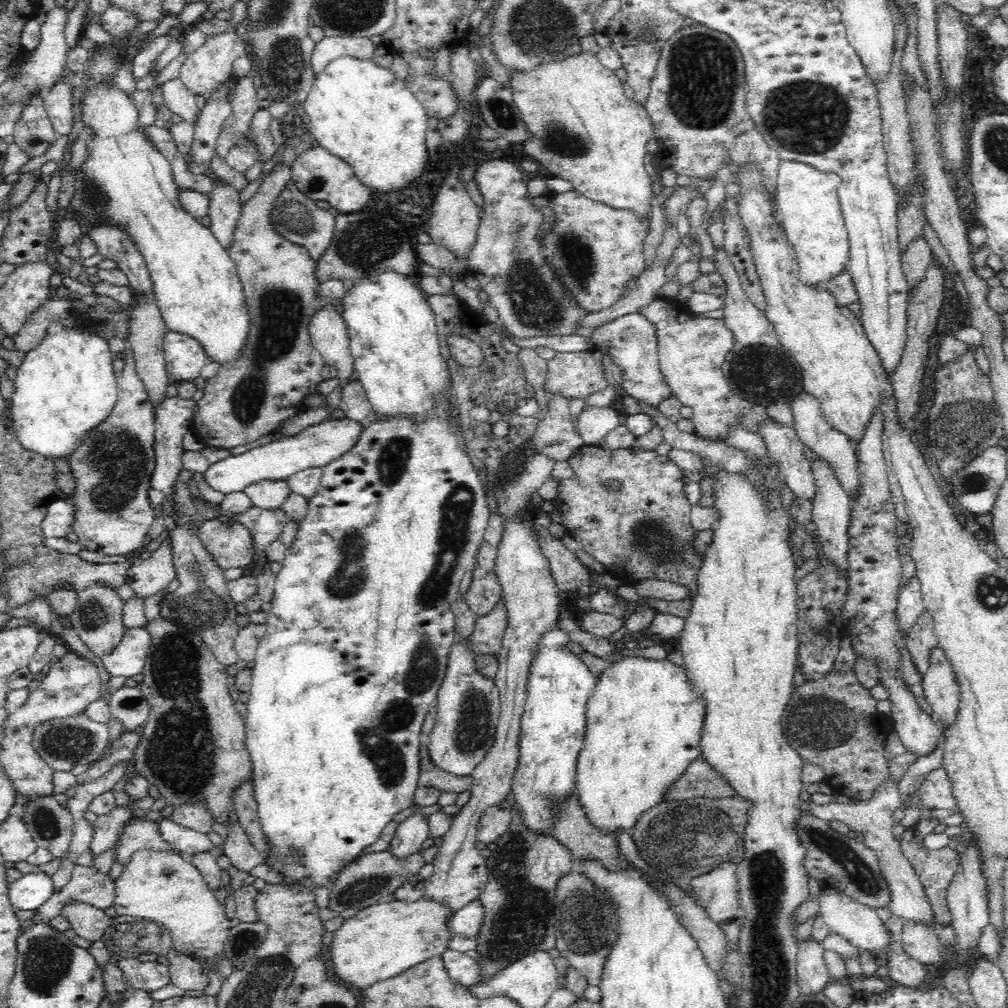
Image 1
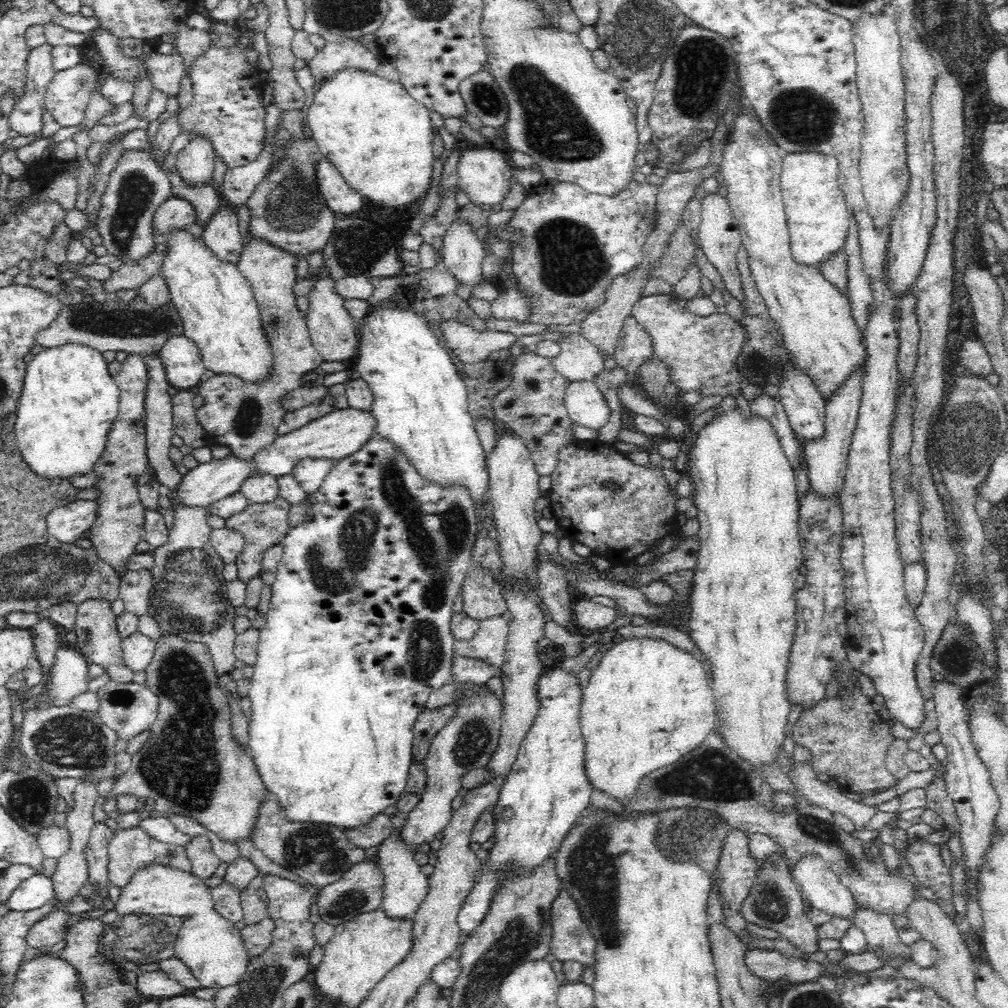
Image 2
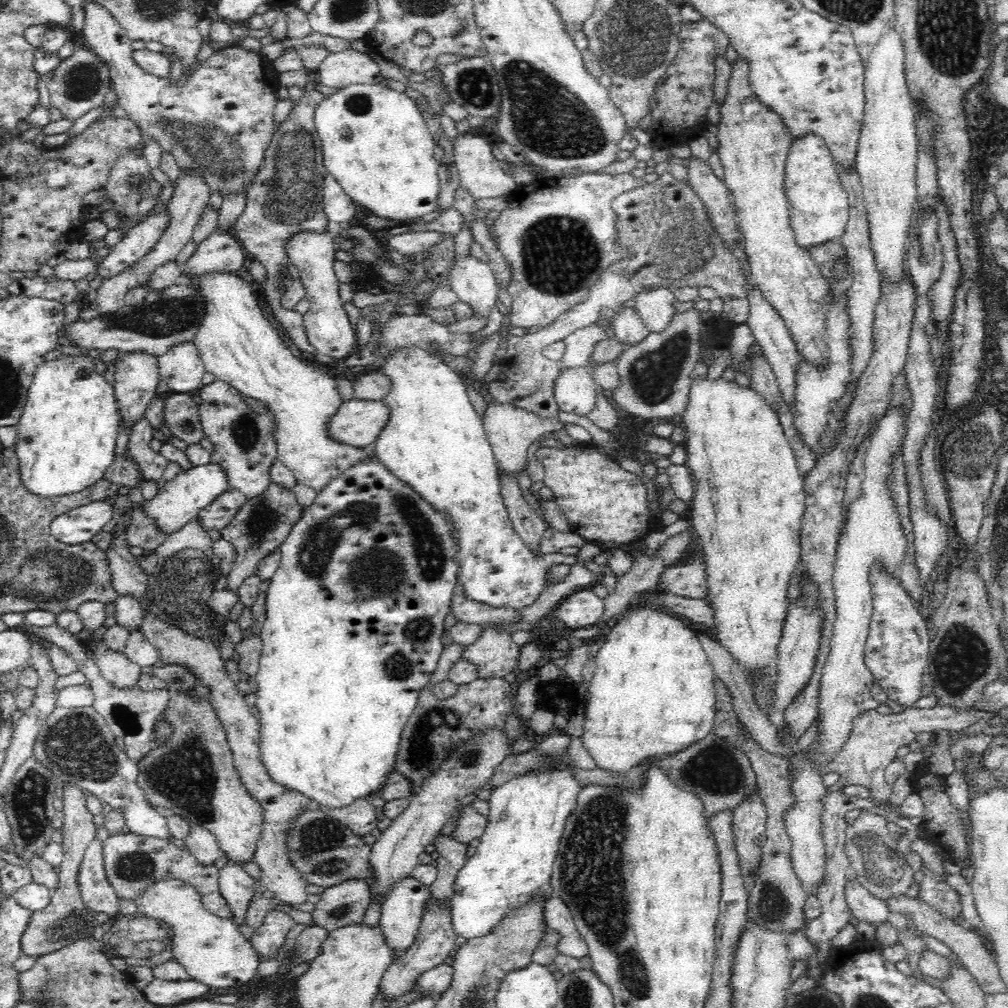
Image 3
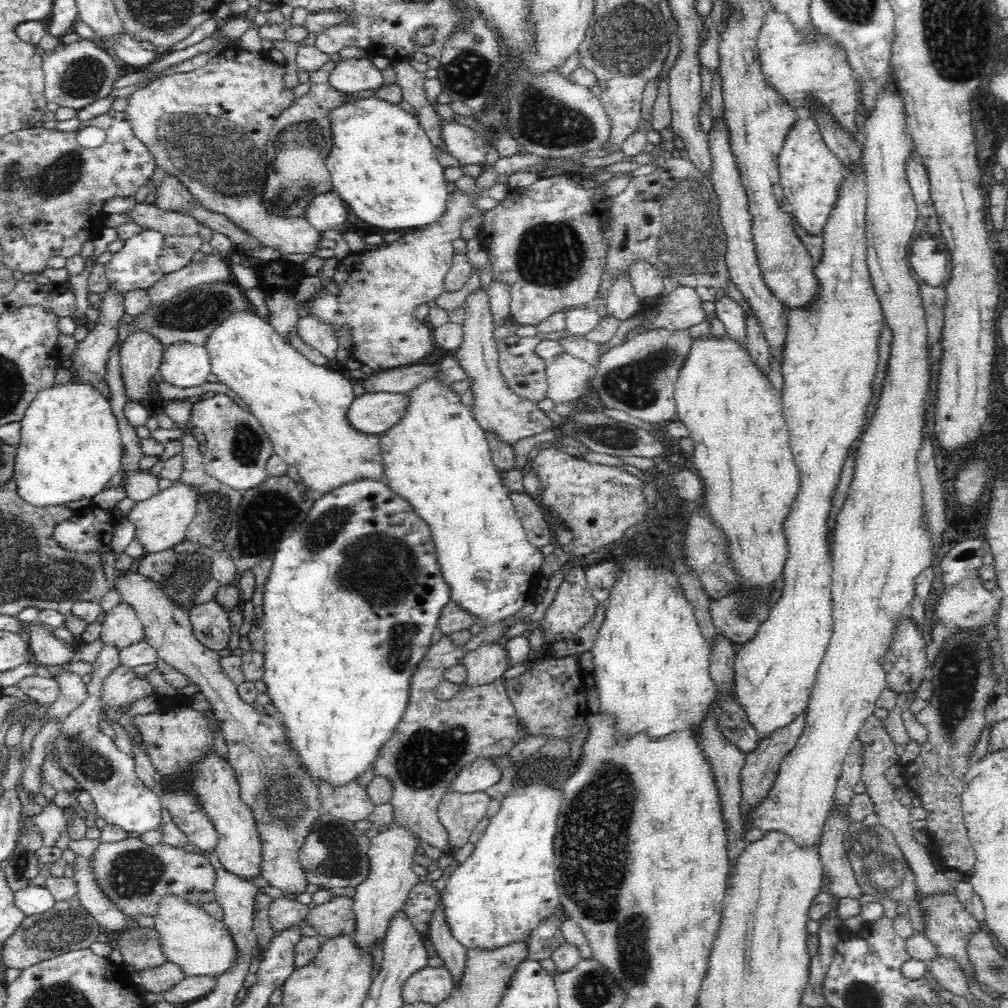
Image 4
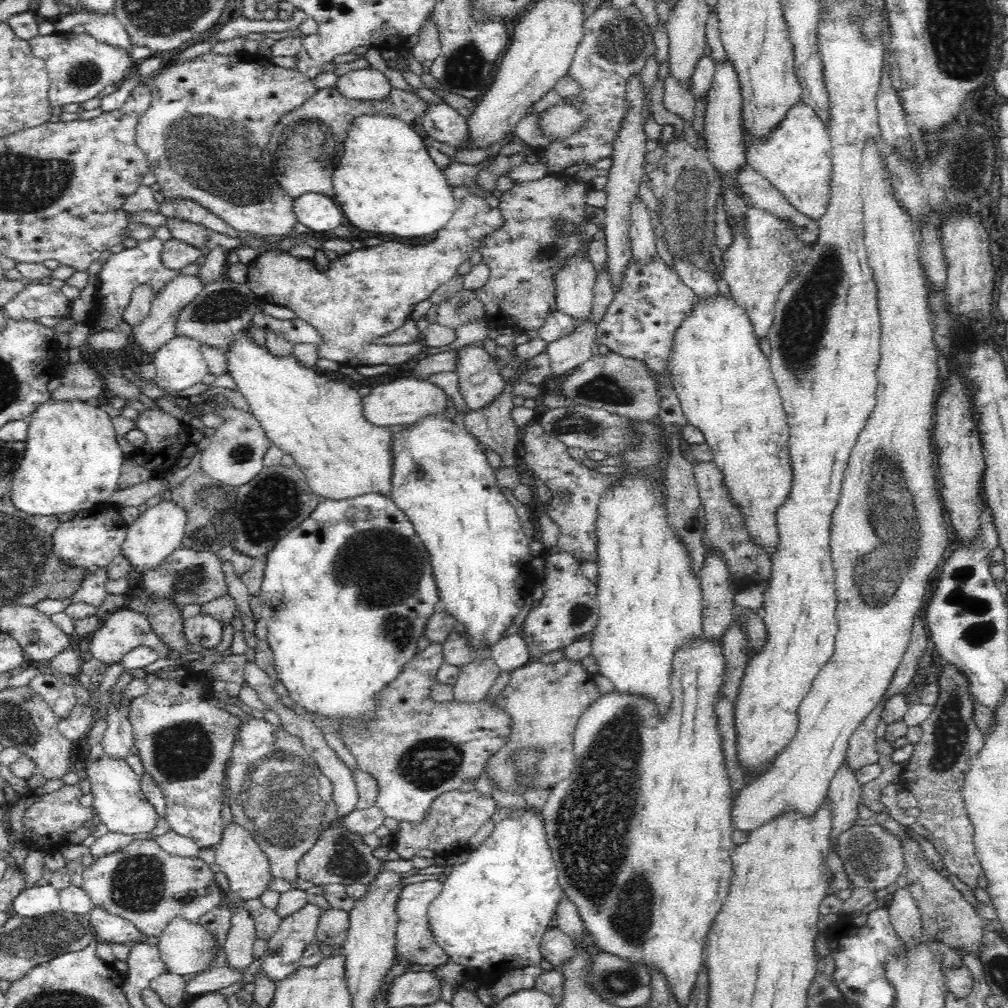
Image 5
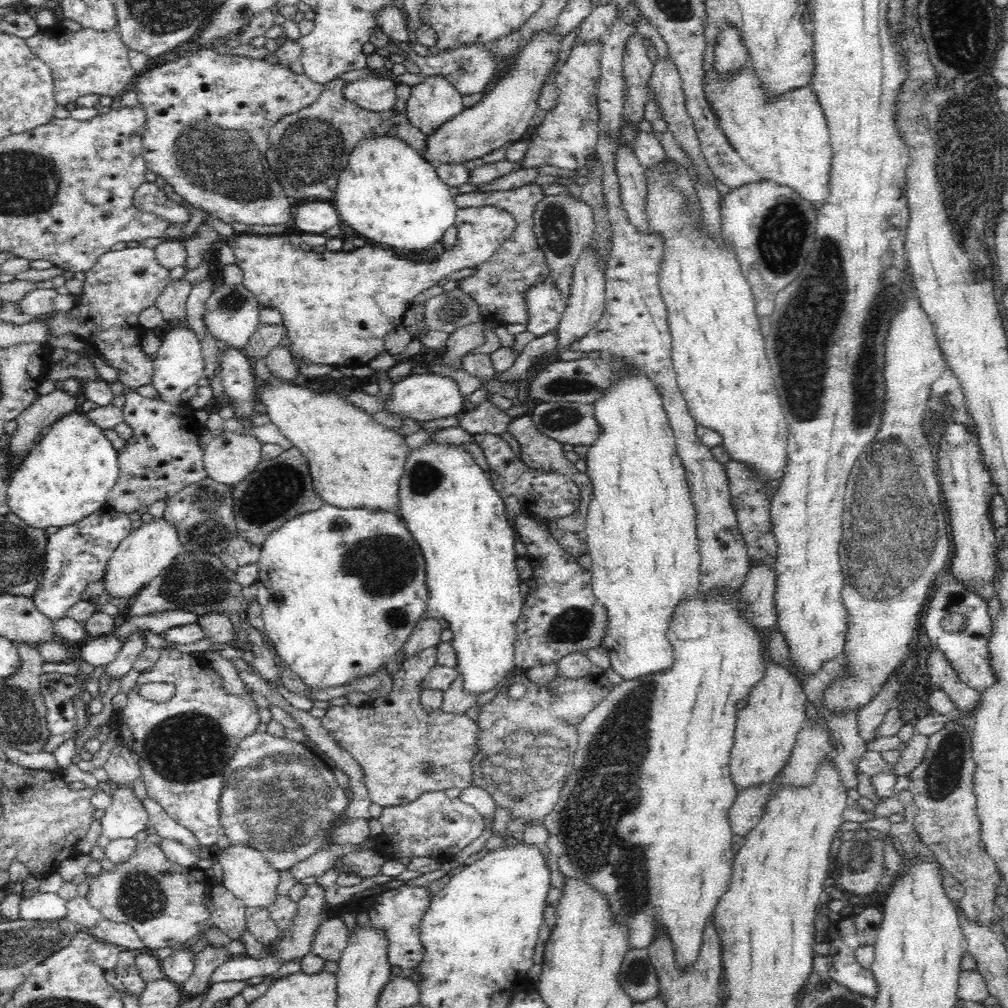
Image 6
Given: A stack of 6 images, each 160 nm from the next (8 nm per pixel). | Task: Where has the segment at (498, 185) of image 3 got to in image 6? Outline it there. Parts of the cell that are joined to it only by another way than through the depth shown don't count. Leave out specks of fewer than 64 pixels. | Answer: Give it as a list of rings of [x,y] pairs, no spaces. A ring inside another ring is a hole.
[[[428,76],[411,86],[405,112],[412,126],[430,134],[464,108],[462,95],[447,78]]]

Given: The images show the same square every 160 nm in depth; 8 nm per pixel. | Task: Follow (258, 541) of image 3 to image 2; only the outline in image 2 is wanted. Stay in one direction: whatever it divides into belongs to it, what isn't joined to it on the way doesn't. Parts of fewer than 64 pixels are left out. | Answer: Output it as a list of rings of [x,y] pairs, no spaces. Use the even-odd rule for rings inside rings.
[[[279,494],[271,503],[249,504],[242,512],[233,514],[225,520],[226,527],[234,532],[239,532],[245,538],[242,552],[236,560],[238,580],[248,582],[251,578],[262,574],[260,564],[262,564],[264,553],[271,546],[282,543],[283,538],[291,529],[290,523],[288,523],[290,507],[291,504]]]

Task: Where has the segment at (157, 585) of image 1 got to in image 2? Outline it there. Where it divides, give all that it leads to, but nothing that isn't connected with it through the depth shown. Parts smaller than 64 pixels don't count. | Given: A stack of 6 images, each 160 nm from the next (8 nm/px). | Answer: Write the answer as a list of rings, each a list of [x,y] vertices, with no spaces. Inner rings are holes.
[[[128,570],[121,577],[119,593],[124,601],[125,611],[136,616],[147,614],[149,598],[151,595],[152,575],[151,570]]]

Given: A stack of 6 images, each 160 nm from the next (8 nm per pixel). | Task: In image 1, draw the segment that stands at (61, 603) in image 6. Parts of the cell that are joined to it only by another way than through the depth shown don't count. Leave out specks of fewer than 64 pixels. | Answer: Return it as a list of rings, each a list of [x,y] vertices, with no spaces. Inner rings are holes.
[[[55,498],[48,504],[42,522],[42,530],[46,538],[66,538],[72,532],[76,507],[70,499]]]

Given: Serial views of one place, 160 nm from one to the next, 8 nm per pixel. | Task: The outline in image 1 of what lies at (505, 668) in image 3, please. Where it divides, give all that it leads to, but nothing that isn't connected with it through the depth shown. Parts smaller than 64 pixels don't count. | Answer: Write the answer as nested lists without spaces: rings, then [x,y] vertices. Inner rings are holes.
[[[503,600],[498,601],[488,614],[477,617],[473,633],[467,638],[471,643],[471,651],[476,655],[495,656],[498,654],[507,620],[507,610]]]

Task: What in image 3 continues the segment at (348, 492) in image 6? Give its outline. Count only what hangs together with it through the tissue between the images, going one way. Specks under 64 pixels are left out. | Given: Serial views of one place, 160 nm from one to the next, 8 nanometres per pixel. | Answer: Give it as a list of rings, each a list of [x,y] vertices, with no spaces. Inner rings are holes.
[[[204,272],[201,276],[200,280],[194,280],[190,285],[197,288],[207,307],[204,321],[193,342],[197,345],[206,372],[214,374],[215,380],[223,380],[232,385],[244,396],[266,404],[270,415],[276,417],[277,460],[282,461],[294,473],[298,482],[319,493],[333,477],[340,476],[340,472],[344,472],[358,460],[371,456],[362,447],[345,446],[344,443],[329,438],[329,432],[326,432],[329,421],[343,403],[336,377],[310,366],[293,354],[290,348],[285,347],[284,338],[276,331],[271,320],[268,320],[263,306],[258,306],[261,300],[258,300],[257,294],[252,290],[254,285],[233,272]]]

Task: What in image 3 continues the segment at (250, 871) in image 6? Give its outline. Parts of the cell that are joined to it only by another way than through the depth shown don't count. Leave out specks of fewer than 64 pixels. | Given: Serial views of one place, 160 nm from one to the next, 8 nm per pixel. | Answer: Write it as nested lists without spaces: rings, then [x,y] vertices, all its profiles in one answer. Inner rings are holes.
[[[158,660],[151,674],[170,682],[166,707],[166,720],[174,726],[164,744],[154,745],[148,755],[137,762],[137,787],[154,808],[171,810],[186,821],[199,824],[213,833],[223,856],[232,864],[253,860],[264,824],[260,802],[248,793],[240,781],[233,762],[223,724],[215,709],[204,702],[192,702],[184,690],[198,685],[198,676],[186,665],[170,664]]]

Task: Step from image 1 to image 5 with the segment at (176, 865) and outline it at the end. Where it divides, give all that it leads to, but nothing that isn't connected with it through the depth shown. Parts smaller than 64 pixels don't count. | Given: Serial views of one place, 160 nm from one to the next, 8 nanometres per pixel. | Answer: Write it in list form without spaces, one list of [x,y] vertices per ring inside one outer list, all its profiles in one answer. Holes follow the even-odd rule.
[[[176,917],[164,926],[157,947],[167,972],[184,976],[208,970],[217,942],[199,922]]]

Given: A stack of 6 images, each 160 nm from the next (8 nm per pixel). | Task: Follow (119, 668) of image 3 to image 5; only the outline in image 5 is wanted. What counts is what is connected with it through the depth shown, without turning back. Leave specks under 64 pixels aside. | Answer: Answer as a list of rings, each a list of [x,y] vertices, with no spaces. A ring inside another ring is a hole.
[[[119,700],[107,706],[107,729],[101,745],[104,755],[124,761],[129,757],[134,737],[131,722],[129,721],[129,704],[119,707]]]

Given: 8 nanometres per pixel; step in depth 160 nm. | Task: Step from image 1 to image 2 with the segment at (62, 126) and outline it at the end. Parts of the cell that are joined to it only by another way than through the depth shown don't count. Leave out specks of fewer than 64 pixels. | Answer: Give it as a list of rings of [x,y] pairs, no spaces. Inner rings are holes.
[[[78,63],[53,76],[45,92],[45,108],[60,126],[68,128],[84,120],[84,111],[102,73],[101,69]]]

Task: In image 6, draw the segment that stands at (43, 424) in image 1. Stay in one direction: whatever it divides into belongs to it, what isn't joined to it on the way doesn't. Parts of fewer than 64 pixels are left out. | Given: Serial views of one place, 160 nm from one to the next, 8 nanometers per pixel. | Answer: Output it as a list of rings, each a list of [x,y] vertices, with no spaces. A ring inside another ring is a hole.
[[[84,412],[66,413],[52,426],[44,430],[27,456],[12,473],[7,488],[10,512],[32,528],[62,528],[94,514],[106,506],[106,499],[119,475],[118,450],[104,437],[100,426]]]

